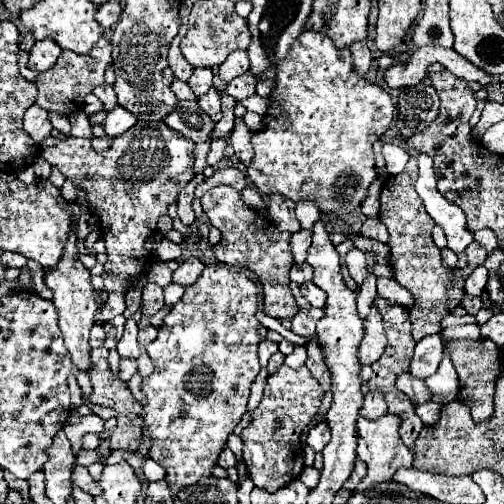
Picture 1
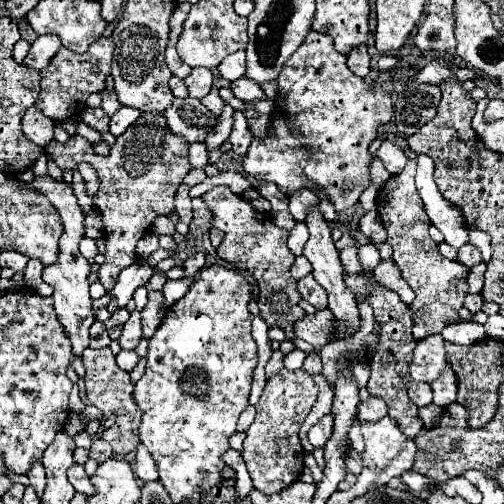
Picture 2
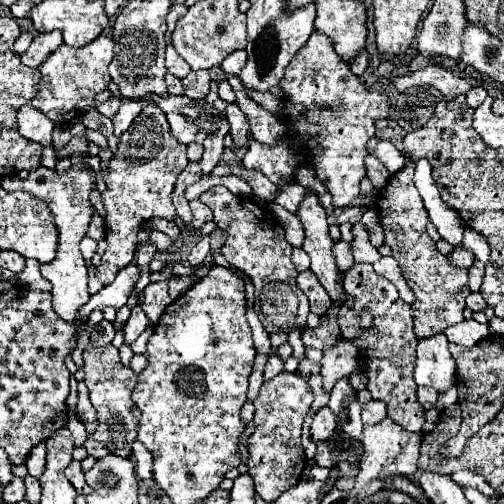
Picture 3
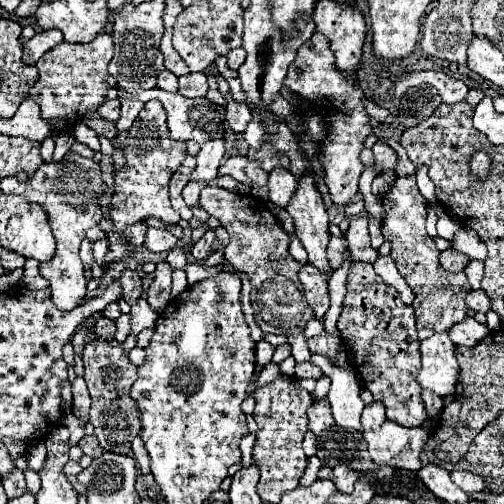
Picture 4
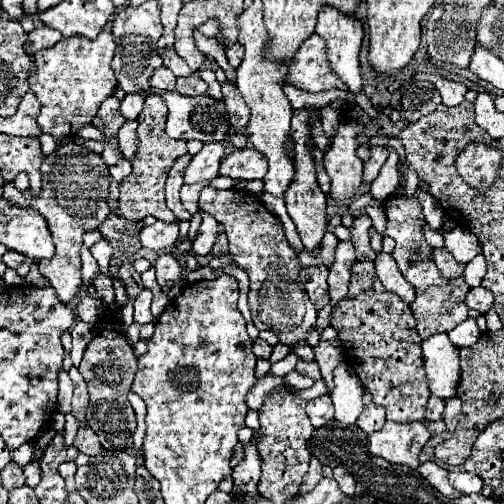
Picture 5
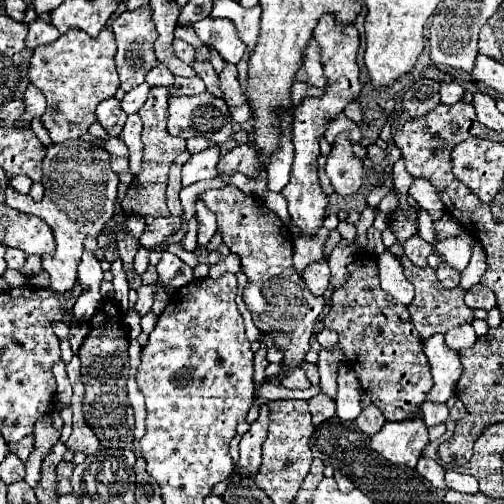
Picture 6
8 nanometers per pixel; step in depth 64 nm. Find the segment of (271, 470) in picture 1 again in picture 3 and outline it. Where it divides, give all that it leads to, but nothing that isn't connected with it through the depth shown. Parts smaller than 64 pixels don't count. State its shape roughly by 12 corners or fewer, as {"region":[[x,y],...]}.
{"region":[[298,372],[254,402],[248,474],[276,500],[306,468],[302,422],[314,394]]}

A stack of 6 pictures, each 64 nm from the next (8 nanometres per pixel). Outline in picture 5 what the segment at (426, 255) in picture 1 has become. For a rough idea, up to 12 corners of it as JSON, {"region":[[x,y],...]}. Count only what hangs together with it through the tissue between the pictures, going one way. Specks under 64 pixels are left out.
{"region":[[404,186],[386,198],[384,236],[416,290],[420,338],[468,318],[470,286],[448,280],[424,240],[422,206]]}

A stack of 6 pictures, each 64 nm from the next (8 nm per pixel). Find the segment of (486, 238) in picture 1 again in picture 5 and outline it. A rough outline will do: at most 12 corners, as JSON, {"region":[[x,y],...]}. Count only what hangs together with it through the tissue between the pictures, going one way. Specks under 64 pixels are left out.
{"region":[[454,228],[446,248],[460,264],[482,254],[472,232]]}

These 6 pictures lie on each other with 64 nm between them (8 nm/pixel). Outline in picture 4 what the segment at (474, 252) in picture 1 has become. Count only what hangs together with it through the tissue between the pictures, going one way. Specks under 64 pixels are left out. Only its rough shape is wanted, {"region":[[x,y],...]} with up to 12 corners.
{"region":[[450,248],[440,253],[445,270],[460,272],[470,259]]}

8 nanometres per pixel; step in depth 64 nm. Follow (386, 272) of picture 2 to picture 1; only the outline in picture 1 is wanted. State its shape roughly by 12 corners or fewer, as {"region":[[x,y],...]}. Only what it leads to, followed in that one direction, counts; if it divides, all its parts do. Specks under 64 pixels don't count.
{"region":[[378,278],[378,296],[412,308],[412,294],[390,278]]}

